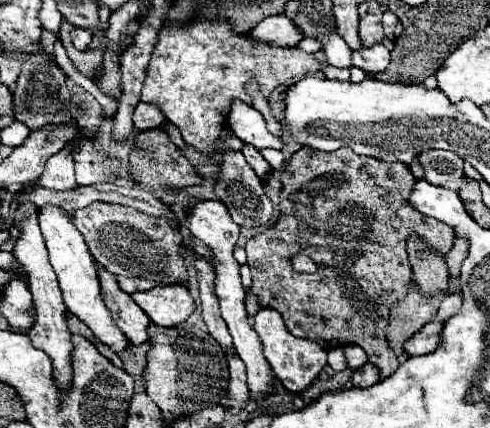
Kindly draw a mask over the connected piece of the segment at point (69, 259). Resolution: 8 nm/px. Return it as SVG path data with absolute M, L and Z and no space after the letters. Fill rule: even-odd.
M46 204L40 208L40 228L42 228L42 236L46 240L46 248L50 254L50 264L58 276L62 294L64 294L64 304L66 308L76 314L80 320L84 320L90 330L108 346L112 348L116 354L126 350L126 336L122 334L122 330L114 324L114 320L110 318L110 312L106 310L102 298L100 298L100 282L98 282L98 274L96 274L96 264L94 258L84 242L84 238L80 236L78 228L72 224L70 214L54 204Z

